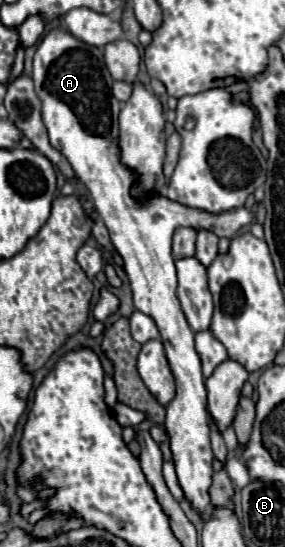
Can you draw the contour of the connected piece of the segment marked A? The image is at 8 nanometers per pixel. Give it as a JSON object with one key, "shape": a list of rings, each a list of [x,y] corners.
{"shape":[[[53,28],[37,44],[37,52],[33,56],[33,80],[35,92],[43,102],[43,122],[49,132],[51,146],[69,160],[77,178],[89,190],[95,210],[103,218],[115,250],[125,260],[125,272],[133,288],[135,308],[149,314],[161,332],[165,354],[177,382],[177,394],[167,404],[165,420],[173,466],[185,500],[199,516],[205,516],[209,506],[209,486],[213,482],[213,450],[209,442],[209,414],[205,410],[207,392],[205,378],[201,374],[201,360],[193,344],[193,330],[189,330],[175,294],[177,276],[171,254],[171,236],[181,226],[193,226],[195,230],[205,228],[217,236],[233,238],[241,226],[249,226],[253,222],[253,214],[247,208],[233,208],[225,214],[209,214],[205,210],[193,210],[171,202],[165,196],[149,196],[143,204],[131,198],[129,190],[137,174],[125,168],[119,160],[117,116],[121,104],[111,92],[113,78],[103,62],[103,48],[89,46],[79,38],[73,38],[67,30]]]}

